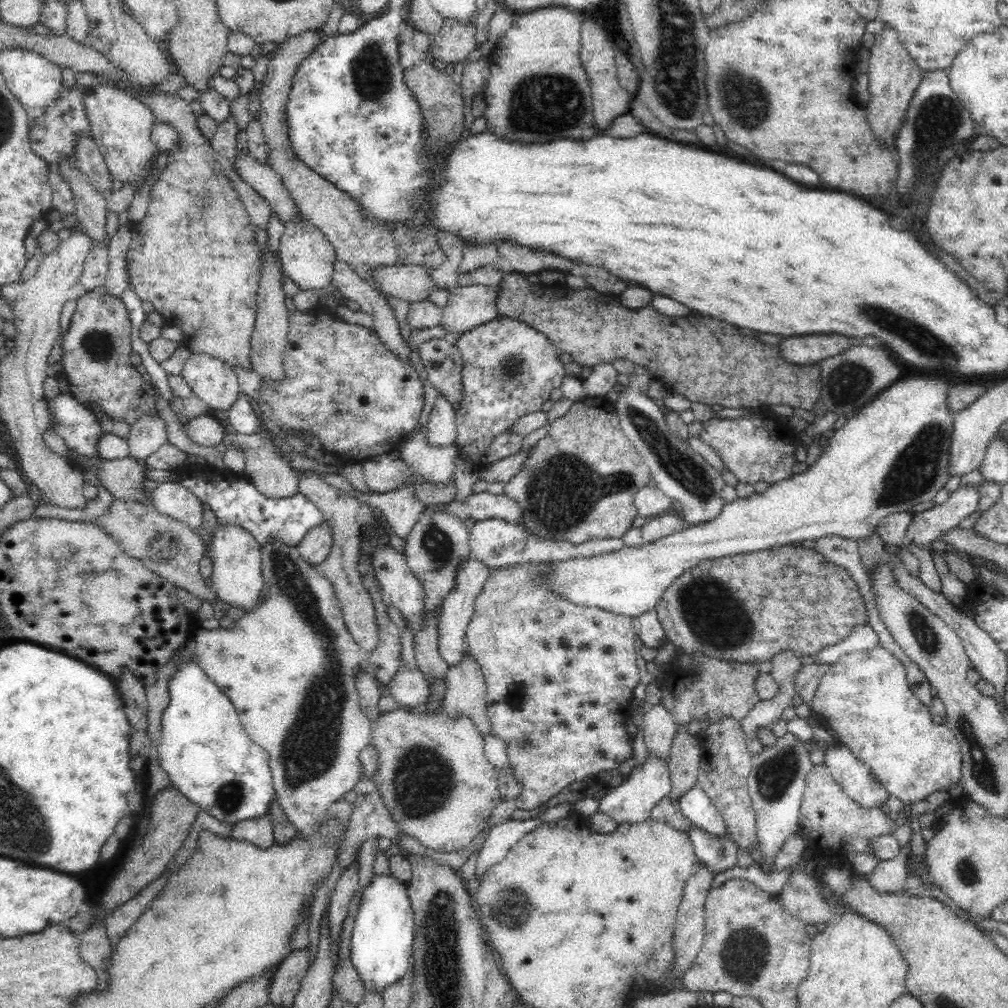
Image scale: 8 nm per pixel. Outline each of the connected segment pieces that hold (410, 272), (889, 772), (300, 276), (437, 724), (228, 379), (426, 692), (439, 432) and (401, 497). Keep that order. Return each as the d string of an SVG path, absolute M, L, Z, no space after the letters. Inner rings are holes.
M424 265L383 266L371 272L382 290L410 304L429 300L429 294L440 289L431 277L432 269Z
M876 647L871 651L853 652L844 656L841 656L831 667L828 672L822 677L818 688L816 689L811 708L813 714L817 719L826 727L832 728L834 732L838 732L840 736L840 744L846 745L852 754L861 760L873 773L874 776L884 785L884 788L888 791L889 796L896 796L900 798L902 802L911 802L915 804L917 801L923 801L929 794L938 791L948 791L952 784L959 784L962 768L962 757L960 752L960 745L956 740L956 737L952 735L952 731L946 727L946 725L934 724L930 719L930 712L928 707L924 707L917 697L910 691L908 687L908 681L906 681L906 673L904 673L904 665L892 655L892 653L886 651L884 647Z
M304 218L297 223L286 225L280 239L279 250L283 274L296 284L298 290L320 290L331 285L336 256L334 248L318 227L308 223Z
M400 707L384 713L372 725L370 745L376 749L376 774L372 779L398 830L436 852L460 852L468 849L472 840L480 841L495 806L506 796L498 783L500 768L487 761L483 734L474 721L465 714L452 718L443 707L432 712L406 712Z
M191 354L180 375L202 402L224 416L241 393L232 367L206 354Z
M406 666L393 676L389 682L388 694L402 706L418 706L432 698L431 682L418 667Z
M439 395L430 414L427 430L427 446L429 448L456 447L458 427L456 413L450 403Z
M324 476L324 481L332 487L350 494L360 501L360 504L367 504L370 508L379 508L393 534L398 535L400 539L405 539L410 534L418 516L425 508L425 504L418 501L418 495L416 495L418 492L416 488L420 484L411 483L396 491L378 495L358 492L340 476Z

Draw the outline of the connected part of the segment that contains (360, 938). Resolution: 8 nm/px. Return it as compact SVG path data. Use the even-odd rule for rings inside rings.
M374 874L366 884L359 903L352 934L351 956L367 992L383 992L408 971L413 957L414 910L406 882L389 874Z

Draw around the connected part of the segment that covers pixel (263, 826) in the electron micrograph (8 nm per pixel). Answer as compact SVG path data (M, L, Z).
M271 804L262 816L242 820L233 824L233 838L237 841L250 843L260 849L269 849L275 843Z

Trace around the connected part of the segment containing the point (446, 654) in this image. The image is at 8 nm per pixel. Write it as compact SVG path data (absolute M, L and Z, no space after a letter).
M469 555L456 568L454 588L444 598L438 619L440 656L448 663L449 667L458 664L464 658L464 648L466 647L465 632L474 612L476 597L482 590L489 572L490 568L486 567L478 559L474 559L472 555Z

